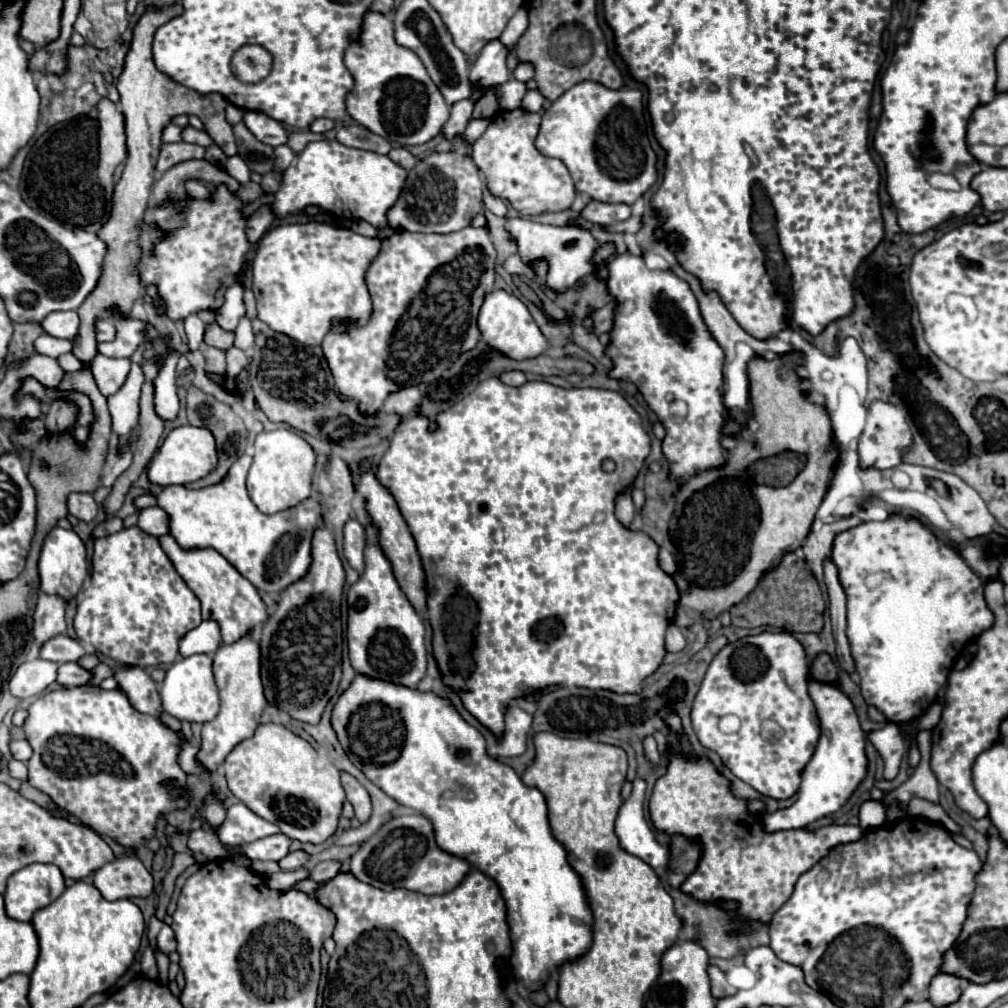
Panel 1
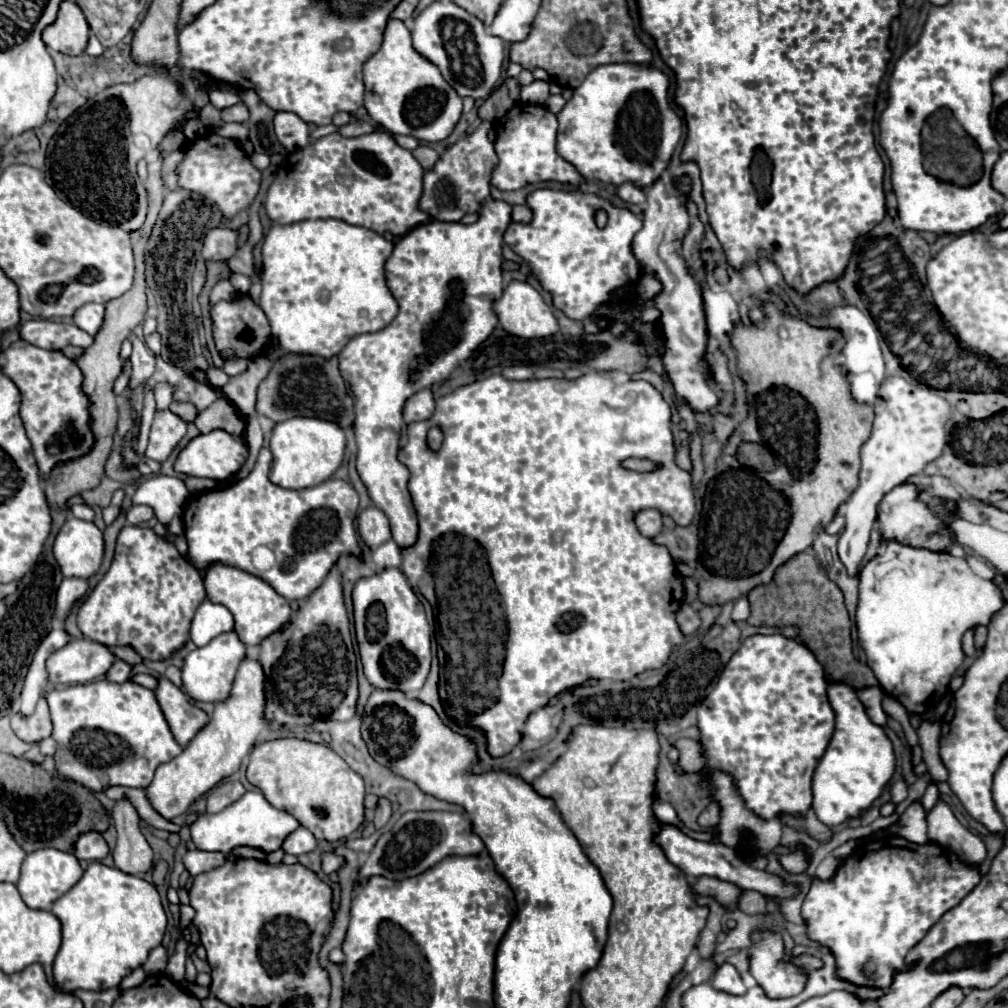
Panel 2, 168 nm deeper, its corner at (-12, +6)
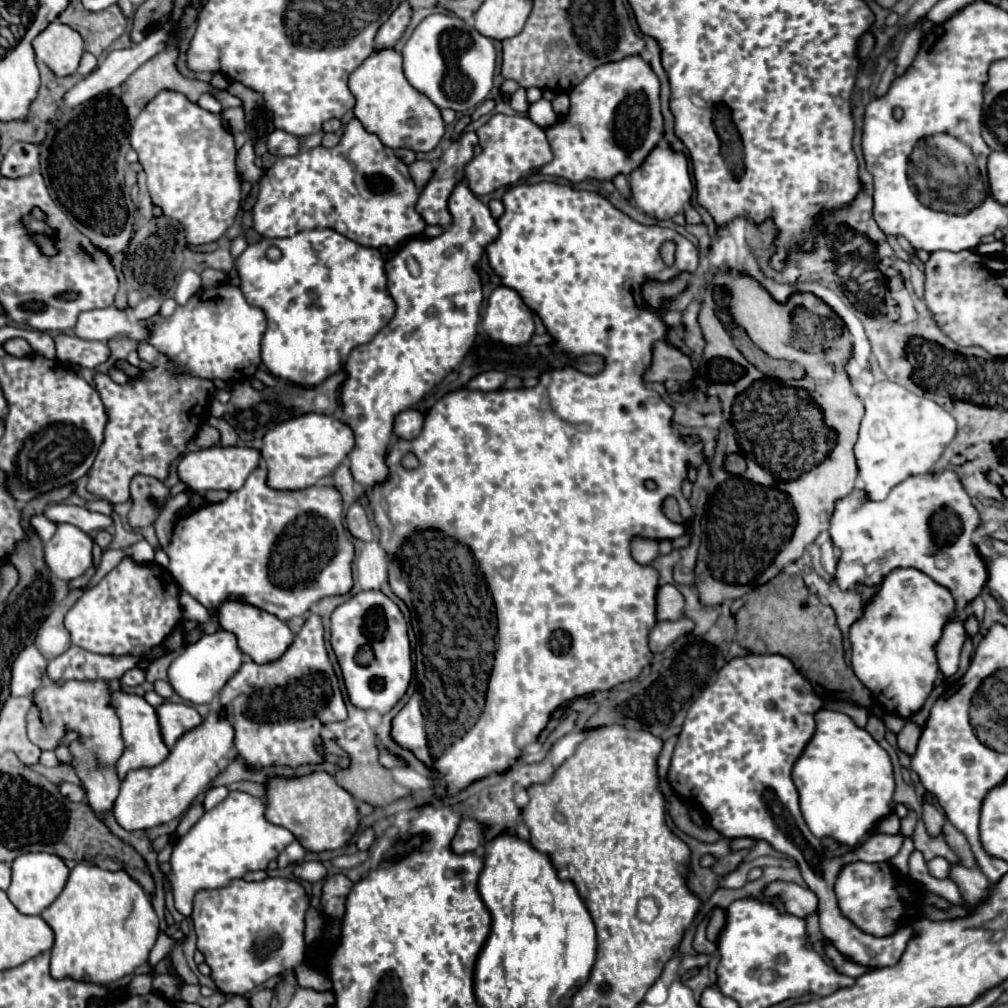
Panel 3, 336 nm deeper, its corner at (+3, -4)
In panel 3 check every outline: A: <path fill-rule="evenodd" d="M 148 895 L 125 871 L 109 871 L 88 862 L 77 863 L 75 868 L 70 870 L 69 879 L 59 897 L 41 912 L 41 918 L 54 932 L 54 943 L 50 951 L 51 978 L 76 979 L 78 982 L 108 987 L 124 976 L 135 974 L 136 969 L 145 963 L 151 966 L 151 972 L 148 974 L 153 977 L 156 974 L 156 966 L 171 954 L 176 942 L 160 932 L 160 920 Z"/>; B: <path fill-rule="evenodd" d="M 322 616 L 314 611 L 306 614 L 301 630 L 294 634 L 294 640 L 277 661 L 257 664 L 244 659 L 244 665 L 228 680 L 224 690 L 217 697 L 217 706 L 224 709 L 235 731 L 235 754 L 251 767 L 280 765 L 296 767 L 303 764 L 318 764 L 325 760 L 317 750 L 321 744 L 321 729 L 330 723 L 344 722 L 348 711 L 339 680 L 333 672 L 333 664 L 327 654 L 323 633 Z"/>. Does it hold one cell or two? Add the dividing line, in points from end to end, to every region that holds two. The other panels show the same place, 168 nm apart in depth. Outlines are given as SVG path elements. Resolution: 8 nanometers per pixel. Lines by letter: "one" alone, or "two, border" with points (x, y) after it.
A: two, border (160, 932), (148, 954), (147, 962)
B: one

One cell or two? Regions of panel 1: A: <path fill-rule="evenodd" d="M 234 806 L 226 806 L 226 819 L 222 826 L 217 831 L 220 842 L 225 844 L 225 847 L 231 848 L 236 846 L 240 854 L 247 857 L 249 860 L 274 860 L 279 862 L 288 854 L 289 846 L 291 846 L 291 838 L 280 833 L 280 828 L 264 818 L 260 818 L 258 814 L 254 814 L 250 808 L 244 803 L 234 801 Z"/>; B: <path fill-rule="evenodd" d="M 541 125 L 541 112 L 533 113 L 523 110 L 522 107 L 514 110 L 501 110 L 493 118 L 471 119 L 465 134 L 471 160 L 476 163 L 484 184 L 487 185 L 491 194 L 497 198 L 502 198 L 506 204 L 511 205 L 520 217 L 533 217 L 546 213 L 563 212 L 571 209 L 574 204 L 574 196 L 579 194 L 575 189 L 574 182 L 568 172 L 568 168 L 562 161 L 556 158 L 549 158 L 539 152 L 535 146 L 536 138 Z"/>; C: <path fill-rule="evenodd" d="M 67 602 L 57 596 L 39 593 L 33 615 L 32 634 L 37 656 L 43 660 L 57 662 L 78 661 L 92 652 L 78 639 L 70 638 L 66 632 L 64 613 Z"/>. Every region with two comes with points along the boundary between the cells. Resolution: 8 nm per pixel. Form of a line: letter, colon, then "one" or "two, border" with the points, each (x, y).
A: two, border (279, 833), (271, 833), (259, 837), (238, 848)
B: two, border (491, 118), (490, 123), (480, 136), (469, 145)
C: two, border (65, 633), (50, 637), (37, 648)

